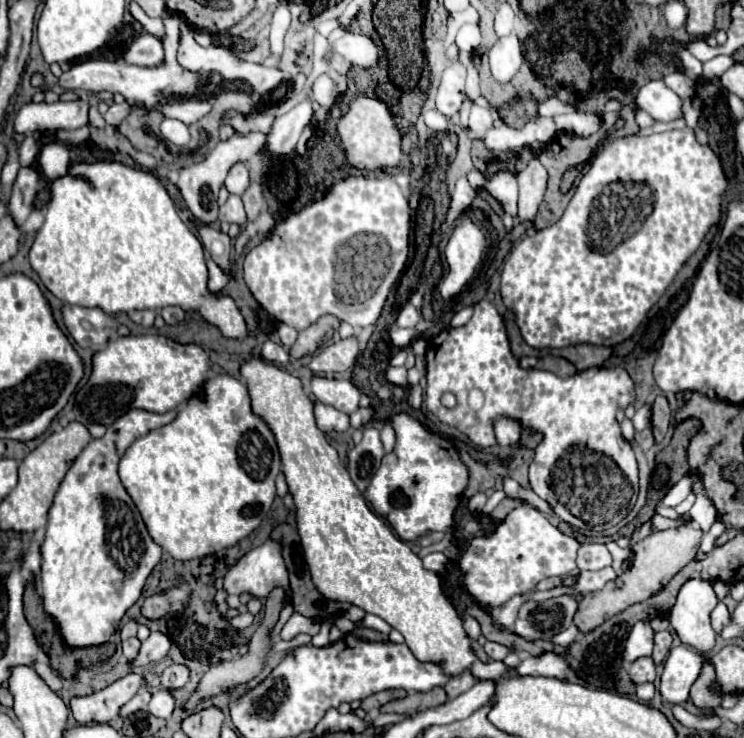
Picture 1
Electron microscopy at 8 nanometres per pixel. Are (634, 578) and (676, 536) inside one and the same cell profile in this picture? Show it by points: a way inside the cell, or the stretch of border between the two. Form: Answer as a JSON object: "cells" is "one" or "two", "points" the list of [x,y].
{"cells":"one","points":[[659,561]]}

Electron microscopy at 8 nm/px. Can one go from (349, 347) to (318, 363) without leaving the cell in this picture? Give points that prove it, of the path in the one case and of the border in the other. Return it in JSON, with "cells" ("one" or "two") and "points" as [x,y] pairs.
{"cells":"one","points":[[328,352]]}

